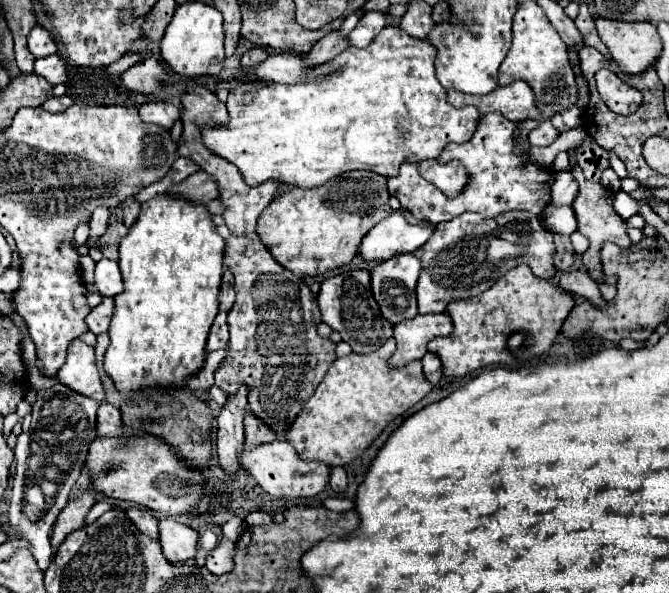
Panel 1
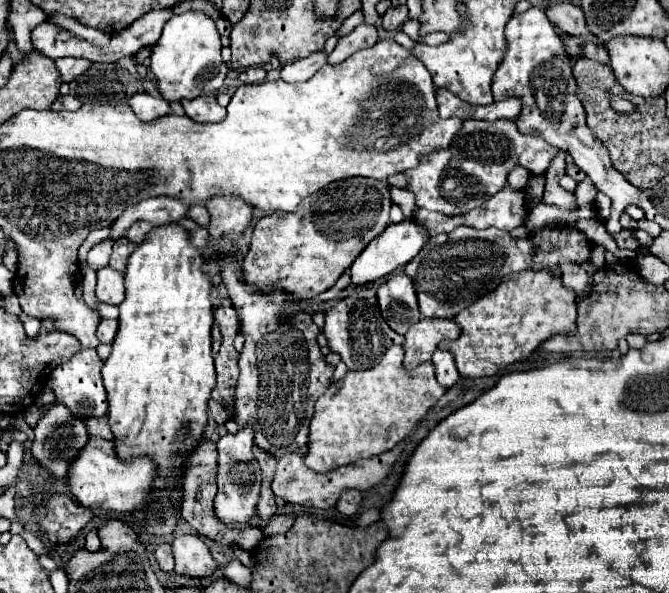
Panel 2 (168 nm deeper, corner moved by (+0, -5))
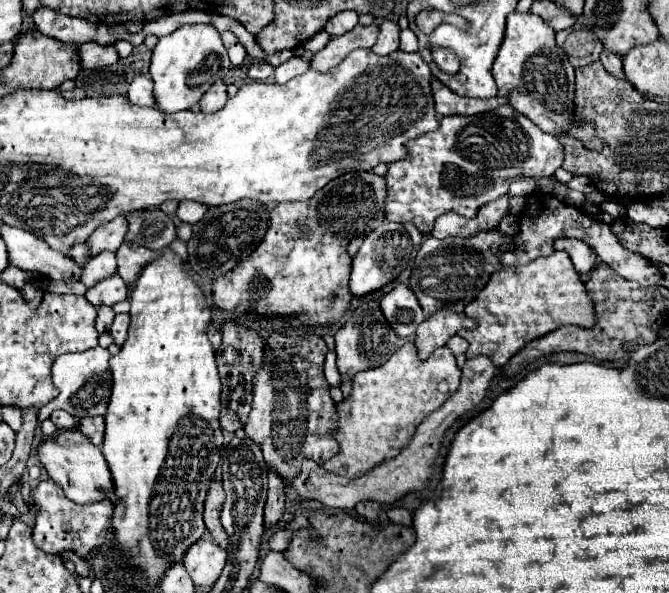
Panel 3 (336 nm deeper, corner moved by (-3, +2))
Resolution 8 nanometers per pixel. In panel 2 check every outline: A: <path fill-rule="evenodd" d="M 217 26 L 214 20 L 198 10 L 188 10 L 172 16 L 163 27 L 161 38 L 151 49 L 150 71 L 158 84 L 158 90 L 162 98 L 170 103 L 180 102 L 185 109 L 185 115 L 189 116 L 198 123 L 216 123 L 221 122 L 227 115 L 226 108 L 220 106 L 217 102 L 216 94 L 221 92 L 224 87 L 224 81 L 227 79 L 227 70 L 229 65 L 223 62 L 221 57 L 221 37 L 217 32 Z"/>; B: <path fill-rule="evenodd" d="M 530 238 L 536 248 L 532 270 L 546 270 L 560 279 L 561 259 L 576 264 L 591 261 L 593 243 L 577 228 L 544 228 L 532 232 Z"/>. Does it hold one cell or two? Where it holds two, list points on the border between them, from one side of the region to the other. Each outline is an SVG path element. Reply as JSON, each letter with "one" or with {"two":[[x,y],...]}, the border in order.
{"A":{"two":[[215,95],[202,94],[197,97],[182,98],[179,101]]},"B":"one"}

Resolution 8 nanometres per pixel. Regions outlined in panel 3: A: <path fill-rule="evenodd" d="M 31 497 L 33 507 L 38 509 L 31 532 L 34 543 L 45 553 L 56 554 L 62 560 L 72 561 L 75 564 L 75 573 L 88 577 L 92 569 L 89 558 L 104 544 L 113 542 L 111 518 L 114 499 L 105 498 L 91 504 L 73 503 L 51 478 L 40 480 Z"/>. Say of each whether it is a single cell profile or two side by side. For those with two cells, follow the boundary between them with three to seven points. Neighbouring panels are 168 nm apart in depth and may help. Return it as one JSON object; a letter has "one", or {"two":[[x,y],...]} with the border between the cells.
{"A":{"two":[[60,555],[64,550],[71,550],[88,560]]}}

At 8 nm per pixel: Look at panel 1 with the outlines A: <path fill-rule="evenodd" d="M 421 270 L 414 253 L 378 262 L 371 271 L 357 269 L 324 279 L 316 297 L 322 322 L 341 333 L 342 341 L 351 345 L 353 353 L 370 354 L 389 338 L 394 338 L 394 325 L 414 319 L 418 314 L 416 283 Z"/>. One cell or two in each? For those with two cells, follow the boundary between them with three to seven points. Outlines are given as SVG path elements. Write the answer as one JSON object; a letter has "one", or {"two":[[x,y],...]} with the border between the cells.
{"A":{"two":[[370,271],[369,281],[374,300],[380,312],[393,325]]}}

